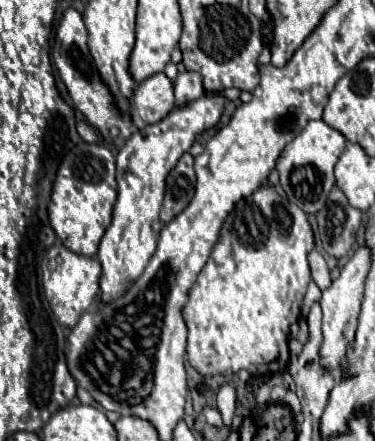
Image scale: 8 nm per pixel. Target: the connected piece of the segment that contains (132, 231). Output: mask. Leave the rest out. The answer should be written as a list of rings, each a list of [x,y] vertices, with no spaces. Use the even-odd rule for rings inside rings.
[[[204,93],[200,99],[188,103],[182,109],[174,109],[166,119],[156,125],[146,125],[134,133],[116,157],[116,181],[118,181],[118,201],[114,205],[112,223],[106,229],[100,247],[98,259],[102,263],[100,275],[100,299],[112,303],[128,291],[128,283],[138,279],[148,265],[148,259],[156,251],[156,241],[162,229],[158,217],[162,199],[164,199],[164,179],[176,165],[176,161],[190,149],[196,135],[204,129],[214,127],[220,121],[226,99],[220,95]],[[126,171],[130,175],[126,175]]]

